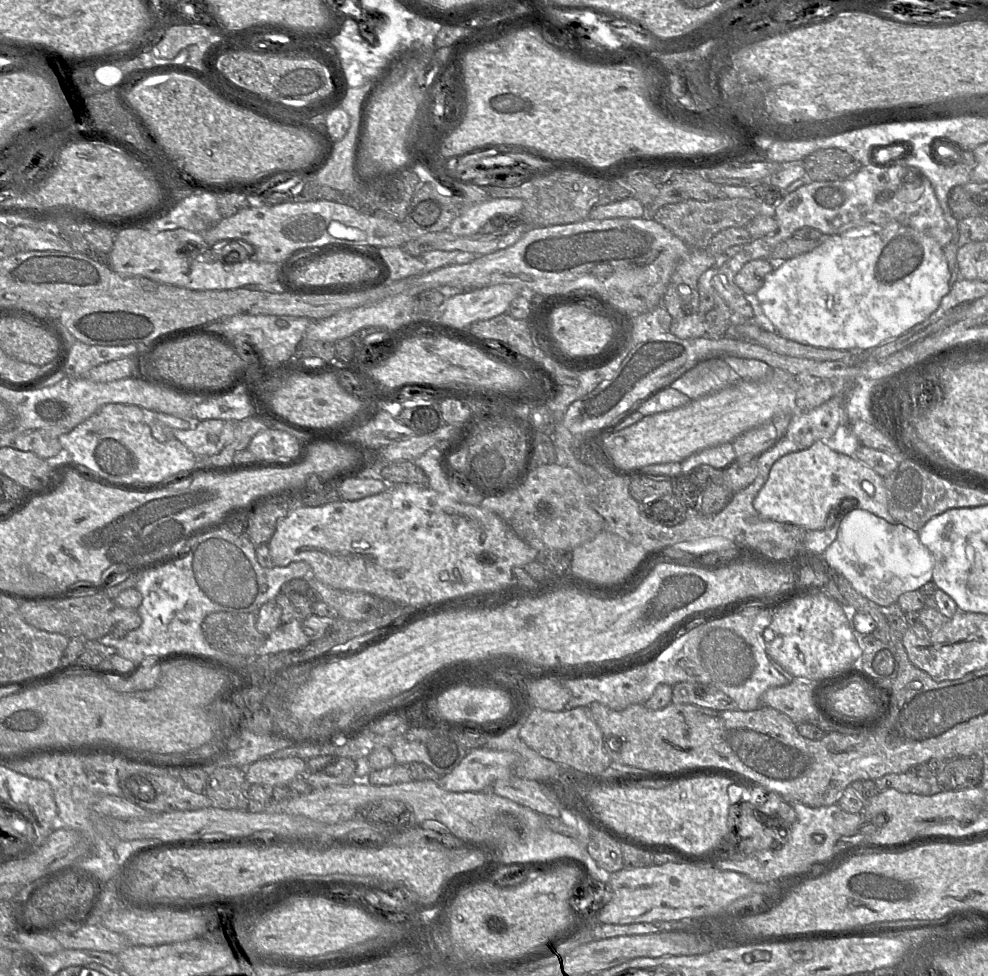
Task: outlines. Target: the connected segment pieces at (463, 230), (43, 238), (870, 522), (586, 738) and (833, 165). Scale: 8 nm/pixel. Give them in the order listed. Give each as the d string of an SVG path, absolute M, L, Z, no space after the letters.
M497 198L461 206L461 213L451 222L448 231L457 236L471 236L492 217L516 217L524 207L520 198Z
M26 226L12 228L11 239L17 247L17 252L72 251L72 246L61 237L51 232Z
M860 509L852 510L847 514L838 511L838 521L839 529L836 539L827 547L823 556L855 591L879 607L894 606L901 594L918 590L932 580L934 559L929 549L921 543L918 532L900 523L890 524Z
M588 707L557 712L532 708L523 721L519 735L529 748L541 756L578 773L599 777L612 762L604 750L602 730L592 718Z
M839 148L816 150L801 160L807 183L843 180L857 171L857 161Z

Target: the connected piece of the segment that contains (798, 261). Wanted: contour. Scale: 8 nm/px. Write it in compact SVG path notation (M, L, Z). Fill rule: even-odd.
M885 224L885 225L877 226L873 229L875 230L854 230L854 231L847 230L841 233L840 235L824 235L821 233L821 242L816 248L814 248L813 250L807 253L787 259L782 264L775 264L774 269L765 276L761 288L755 293L764 315L767 317L767 319L773 326L774 332L778 333L780 336L782 336L785 339L795 341L801 344L811 345L814 347L837 349L842 351L871 351L872 349L876 348L881 343L883 343L884 341L892 340L906 333L914 326L922 323L938 308L942 298L945 295L947 295L952 288L952 275L949 272L947 261L943 252L943 248L939 245L939 243L935 239L931 238L930 236L911 228L910 226L903 226L901 224Z

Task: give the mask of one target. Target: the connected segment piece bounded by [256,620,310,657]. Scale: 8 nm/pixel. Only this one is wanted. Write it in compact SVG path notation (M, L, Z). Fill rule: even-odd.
M292 620L281 624L267 635L264 644L257 650L256 657L299 649L309 642L310 638L302 629L302 620Z

